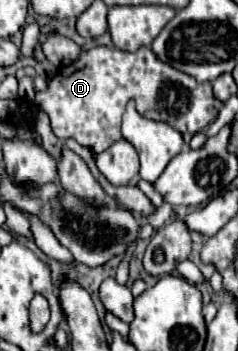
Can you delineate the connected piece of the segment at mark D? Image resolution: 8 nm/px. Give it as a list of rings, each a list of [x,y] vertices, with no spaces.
[[[94,47],[84,51],[72,65],[60,69],[48,89],[36,93],[34,105],[48,113],[54,135],[58,139],[74,139],[94,153],[102,153],[112,143],[122,139],[120,121],[126,103],[134,99],[136,109],[154,121],[164,121],[180,133],[198,133],[206,129],[220,113],[222,103],[212,93],[212,83],[198,83],[190,75],[156,59],[150,47],[140,47],[134,53],[114,47]]]

